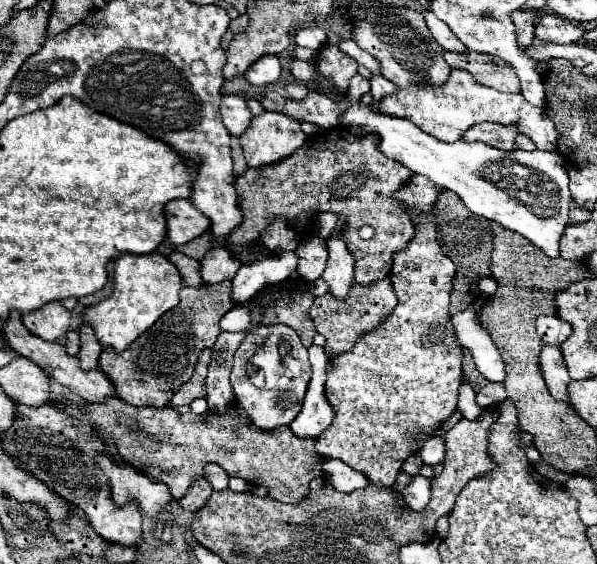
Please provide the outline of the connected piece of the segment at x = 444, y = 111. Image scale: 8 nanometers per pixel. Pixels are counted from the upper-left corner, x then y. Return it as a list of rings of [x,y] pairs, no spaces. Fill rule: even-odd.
[[[451,70],[447,84],[441,88],[421,88],[421,86],[397,88],[395,94],[387,96],[381,102],[381,112],[393,114],[397,118],[409,118],[409,122],[413,122],[421,130],[433,134],[433,138],[447,143],[459,140],[469,126],[485,120],[497,124],[517,122],[519,132],[527,135],[539,150],[553,152],[557,148],[557,138],[559,138],[555,124],[545,114],[545,110],[543,108],[539,110],[531,102],[525,102],[521,92],[503,94],[493,88],[485,88],[479,82],[475,82],[465,70]]]

